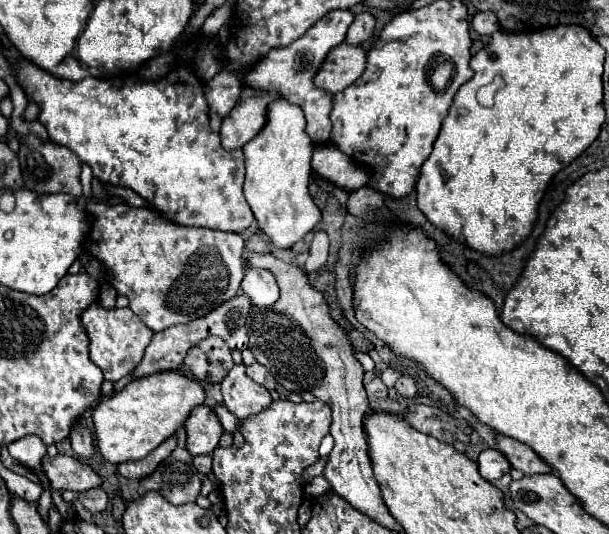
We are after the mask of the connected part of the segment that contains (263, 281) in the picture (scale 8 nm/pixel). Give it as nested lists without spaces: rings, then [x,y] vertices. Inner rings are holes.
[[[246,267],[246,275],[244,275],[244,281],[242,281],[242,291],[252,299],[254,305],[260,305],[260,307],[274,305],[280,297],[278,283],[276,283],[274,275],[266,269]]]

